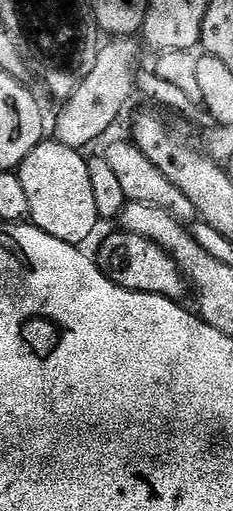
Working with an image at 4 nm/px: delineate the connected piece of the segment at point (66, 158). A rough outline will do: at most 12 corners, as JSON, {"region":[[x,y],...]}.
{"region":[[42,140],[21,162],[32,225],[85,244],[99,225],[86,155]]}

